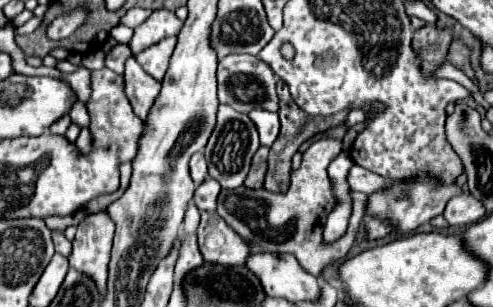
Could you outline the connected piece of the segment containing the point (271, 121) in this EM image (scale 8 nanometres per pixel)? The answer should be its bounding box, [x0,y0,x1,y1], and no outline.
[248,110,280,147]

